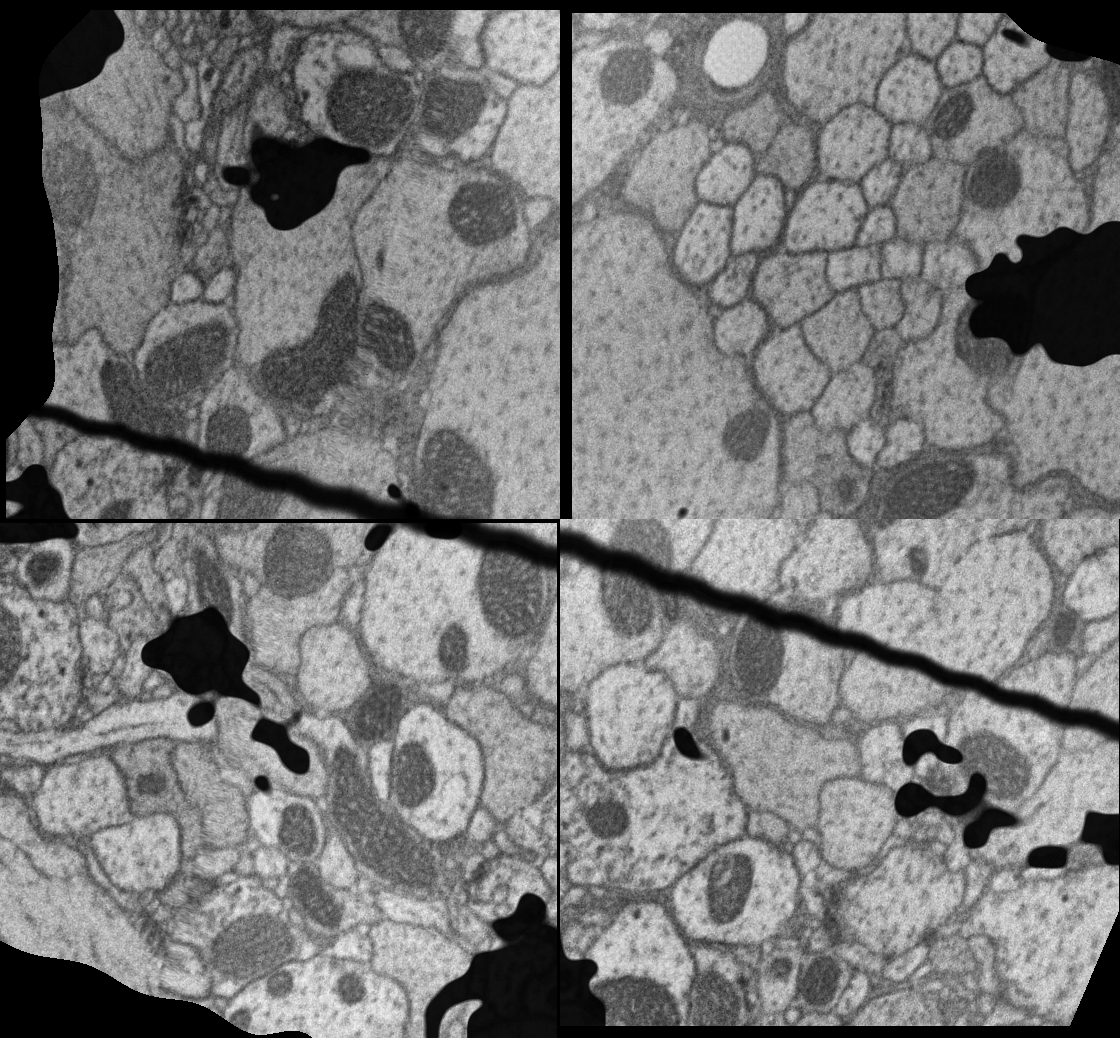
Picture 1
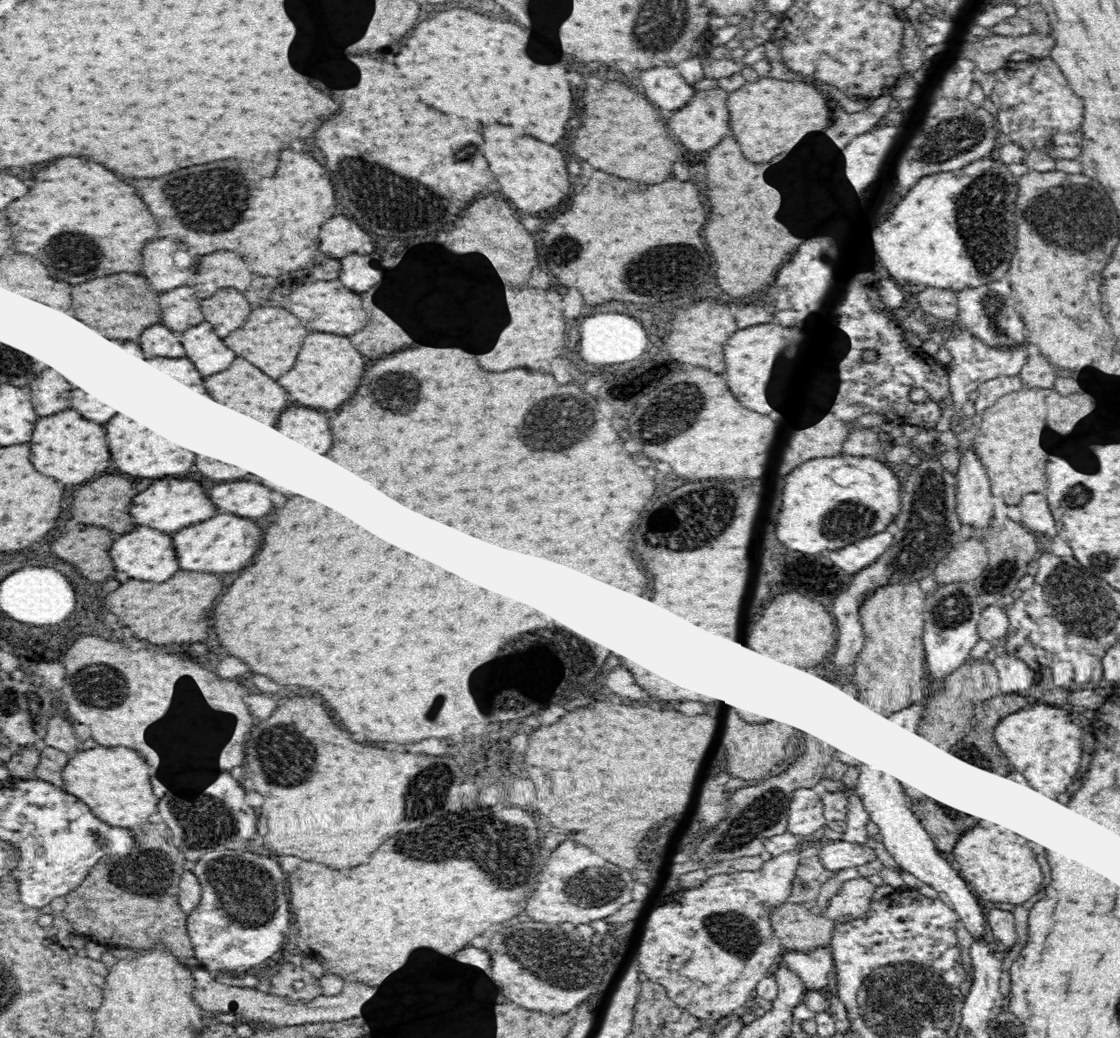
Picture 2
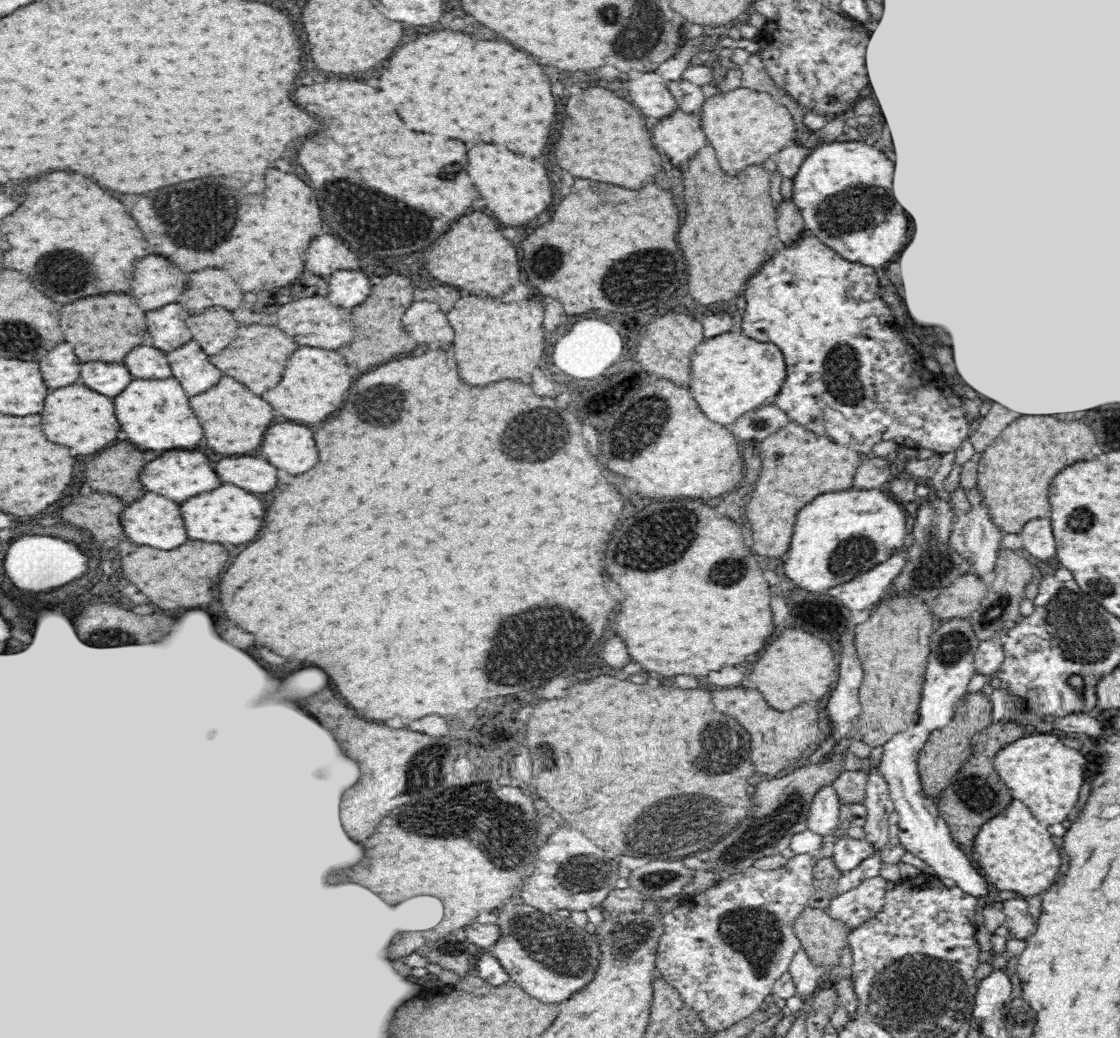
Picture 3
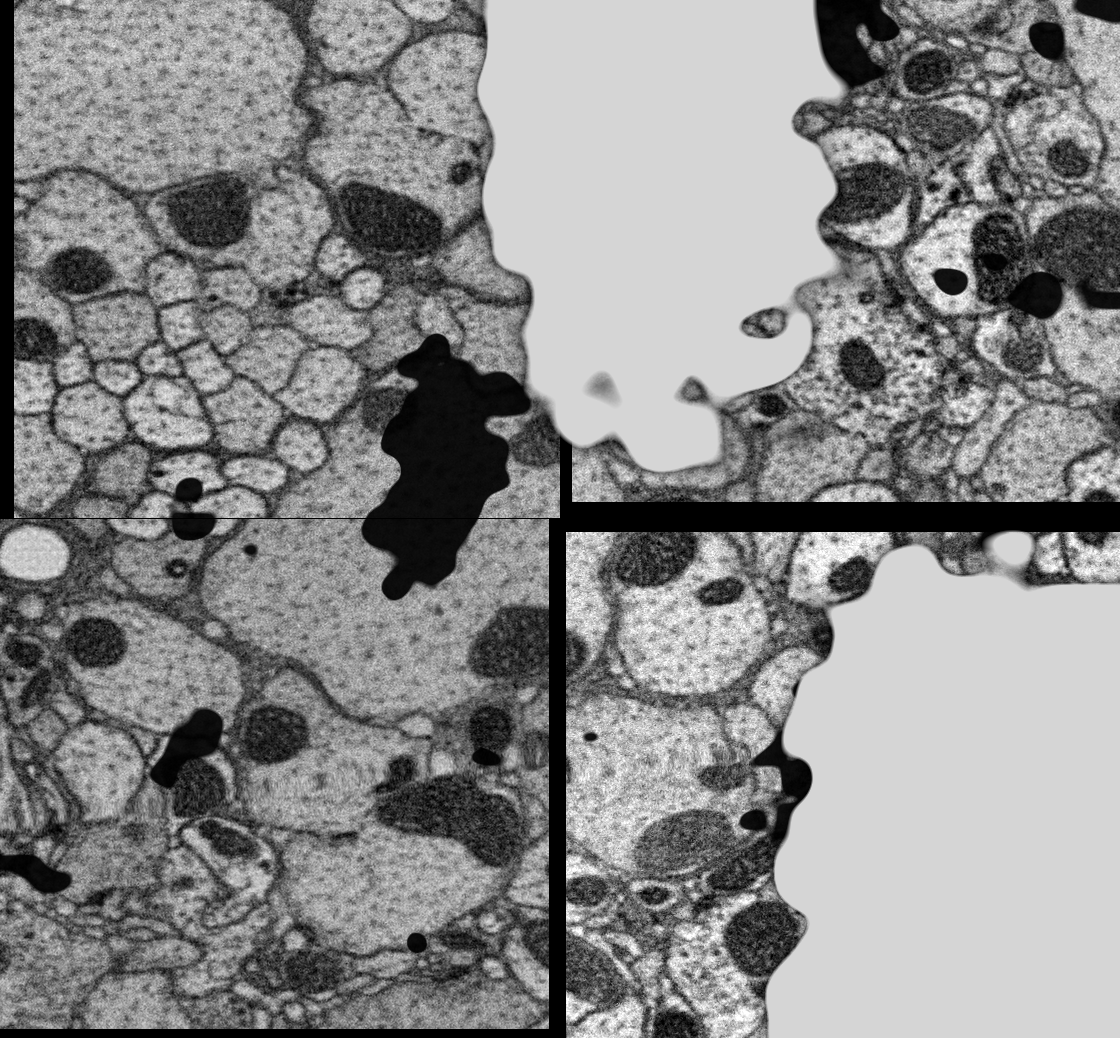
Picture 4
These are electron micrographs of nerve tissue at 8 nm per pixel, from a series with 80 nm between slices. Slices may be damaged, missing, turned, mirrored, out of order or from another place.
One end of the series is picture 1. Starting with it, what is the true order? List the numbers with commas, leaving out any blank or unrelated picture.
1, 2, 3, 4

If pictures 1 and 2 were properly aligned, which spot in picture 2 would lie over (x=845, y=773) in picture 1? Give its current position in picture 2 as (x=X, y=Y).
(x=735, y=142)

